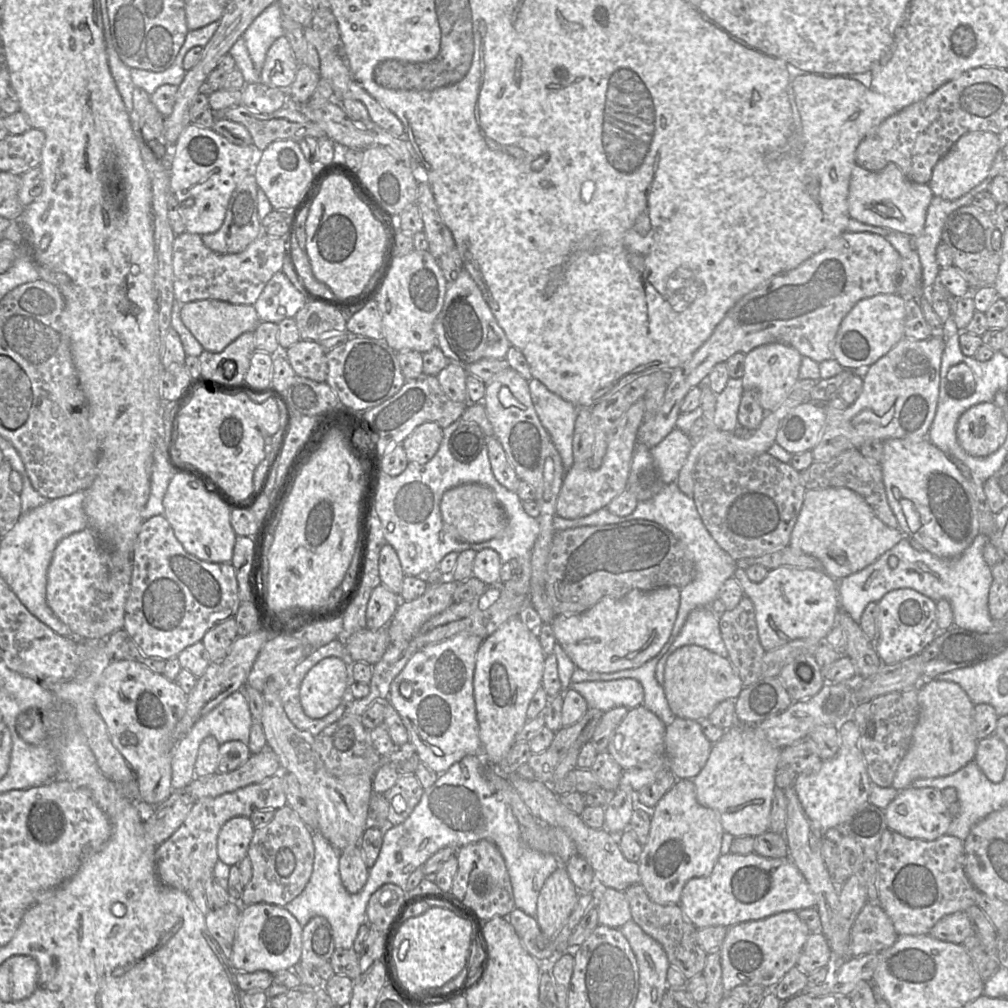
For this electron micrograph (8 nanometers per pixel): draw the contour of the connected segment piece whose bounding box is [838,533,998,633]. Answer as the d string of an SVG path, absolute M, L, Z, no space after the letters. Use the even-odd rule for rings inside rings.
M978 534L971 545L969 545L959 556L943 558L933 555L927 550L916 550L904 536L894 547L882 554L875 562L840 580L838 596L840 610L846 612L855 622L859 623L862 613L870 602L878 603L888 592L899 588L911 588L929 597L935 602L946 599L953 611L953 624L957 627L974 632L986 633L995 627L998 622L993 620L988 610L988 594L993 576L991 567L983 558L983 548L988 542L984 534ZM890 556L898 558L898 564L891 568L888 564Z

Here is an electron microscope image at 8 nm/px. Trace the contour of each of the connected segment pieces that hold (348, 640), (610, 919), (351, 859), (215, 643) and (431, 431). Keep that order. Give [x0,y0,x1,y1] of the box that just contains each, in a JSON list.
[[342,626,389,665],[596,888,632,928],[339,846,369,894],[202,617,238,662],[402,422,443,464]]

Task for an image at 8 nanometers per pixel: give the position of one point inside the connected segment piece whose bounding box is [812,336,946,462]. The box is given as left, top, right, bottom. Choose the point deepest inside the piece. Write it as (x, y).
(899, 398)

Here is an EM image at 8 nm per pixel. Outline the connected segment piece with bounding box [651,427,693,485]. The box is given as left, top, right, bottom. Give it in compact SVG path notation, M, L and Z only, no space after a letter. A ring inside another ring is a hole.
M675 427L657 446L651 449L665 485L676 483L692 446L693 441L689 435Z

